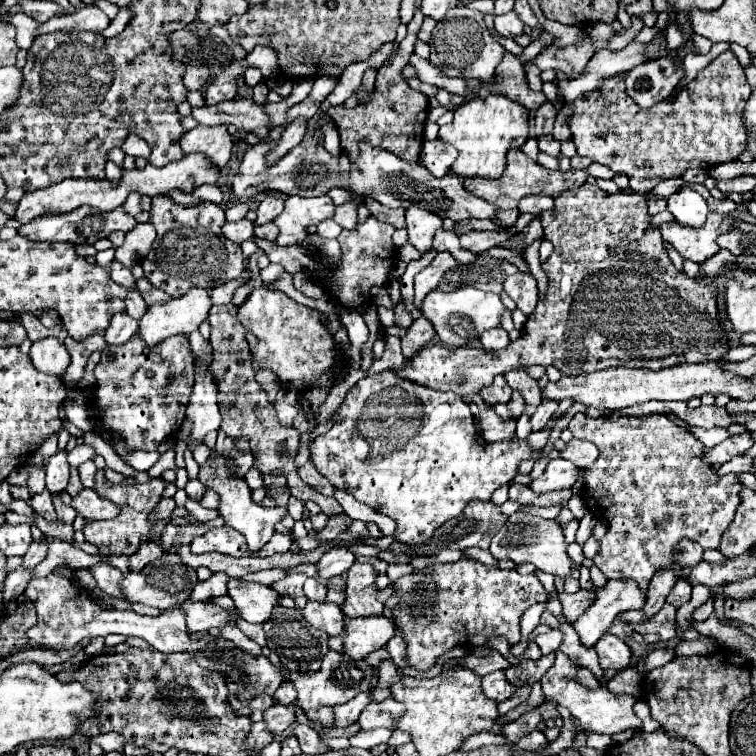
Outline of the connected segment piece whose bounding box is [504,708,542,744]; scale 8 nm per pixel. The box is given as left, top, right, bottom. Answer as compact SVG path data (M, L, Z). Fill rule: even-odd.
M534 708L534 710L530 710L530 712L522 714L518 720L504 724L504 736L506 736L512 744L516 744L524 734L528 734L532 728L536 728L536 724L538 724L540 720L542 720L540 708Z

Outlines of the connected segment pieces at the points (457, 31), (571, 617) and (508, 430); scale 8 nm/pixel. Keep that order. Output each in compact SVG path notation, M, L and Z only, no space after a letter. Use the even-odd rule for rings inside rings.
M454 8L446 18L436 24L434 38L430 40L430 64L440 68L450 78L478 78L488 80L494 76L496 66L504 58L504 48L490 36L484 16L470 8Z
M580 590L576 594L560 594L560 602L568 622L576 622L592 606L594 598L596 598L594 590Z
M492 408L486 410L478 420L476 420L478 432L482 434L482 438L486 438L488 442L498 442L502 438L512 438L516 434L516 422L508 420L504 422Z

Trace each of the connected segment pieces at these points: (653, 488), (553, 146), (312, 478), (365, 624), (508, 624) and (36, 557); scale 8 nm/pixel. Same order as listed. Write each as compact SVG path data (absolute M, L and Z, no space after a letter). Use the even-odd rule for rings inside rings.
M574 414L568 428L572 430L574 438L596 444L600 452L598 460L584 468L582 498L589 509L593 510L593 504L596 504L596 514L602 520L608 520L608 532L600 540L600 550L594 556L594 564L608 578L634 578L642 590L646 590L656 570L674 562L674 548L682 538L700 542L702 548L720 546L726 526L734 520L744 484L740 482L738 474L718 476L708 464L704 464L702 456L706 448L690 432L670 422L664 414L648 414L638 418L620 416L618 420L594 420L586 414Z
M552 136L538 138L538 146L540 146L542 152L546 152L550 156L558 156L560 154L560 142L556 142Z
M308 460L304 466L298 468L298 476L302 478L304 484L310 484L312 488L316 488L320 494L326 494L326 496L334 496L334 486L328 482L328 478L324 478L316 466Z
M384 615L354 618L346 626L344 650L350 658L364 660L370 652L384 648L394 634L394 624Z
M468 558L414 570L392 586L400 594L392 616L406 644L406 664L418 672L430 670L444 652L456 646L480 646L488 636L506 636L510 644L518 644L522 614L532 604L548 598L534 574L522 576L516 570L500 570Z
M42 536L42 540L34 540L28 548L28 552L24 554L24 562L22 566L26 568L34 568L36 564L40 564L44 558L48 556L48 542L46 542L46 536Z

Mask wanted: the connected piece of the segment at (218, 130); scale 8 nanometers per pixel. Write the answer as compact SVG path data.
M196 126L194 130L186 132L180 142L184 154L202 152L206 154L214 166L224 168L232 156L234 142L228 134L228 126Z

